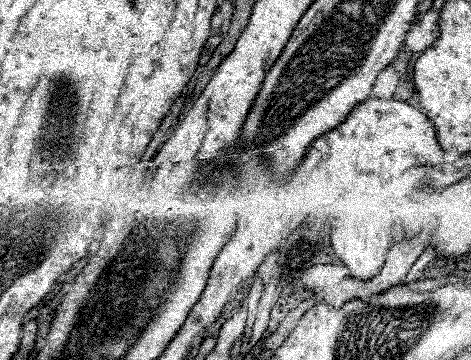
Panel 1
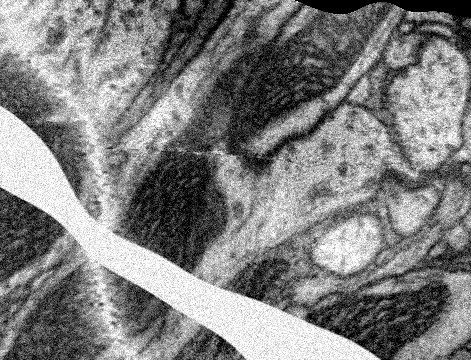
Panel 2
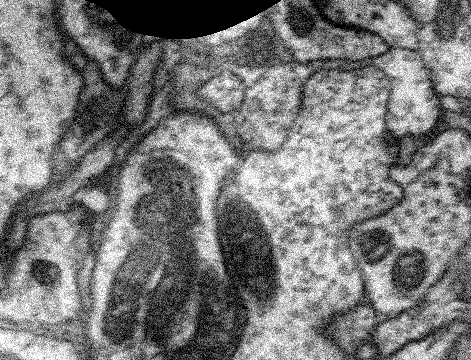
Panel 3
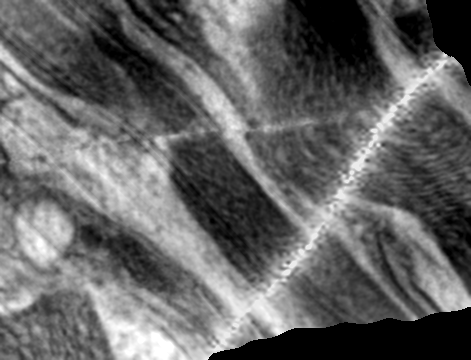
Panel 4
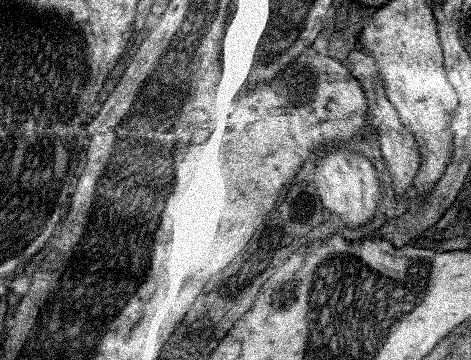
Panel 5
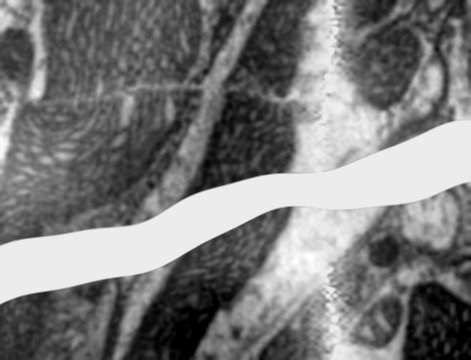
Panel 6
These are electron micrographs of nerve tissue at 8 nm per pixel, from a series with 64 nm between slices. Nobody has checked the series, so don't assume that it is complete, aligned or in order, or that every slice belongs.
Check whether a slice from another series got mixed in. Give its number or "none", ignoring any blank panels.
3

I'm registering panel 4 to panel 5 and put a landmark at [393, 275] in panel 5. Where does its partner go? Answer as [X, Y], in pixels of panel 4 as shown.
[10, 318]

